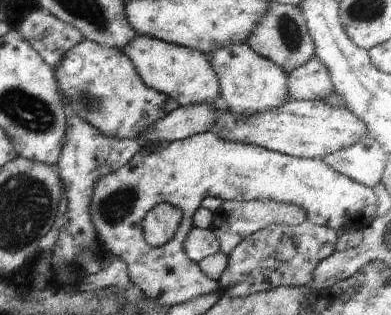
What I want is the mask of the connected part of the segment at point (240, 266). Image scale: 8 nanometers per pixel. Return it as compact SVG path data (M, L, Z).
M305 219L300 225L270 224L248 234L229 253L228 267L218 285L222 294L239 298L278 286L309 286L315 267L335 252L338 233L326 226L317 226Z

